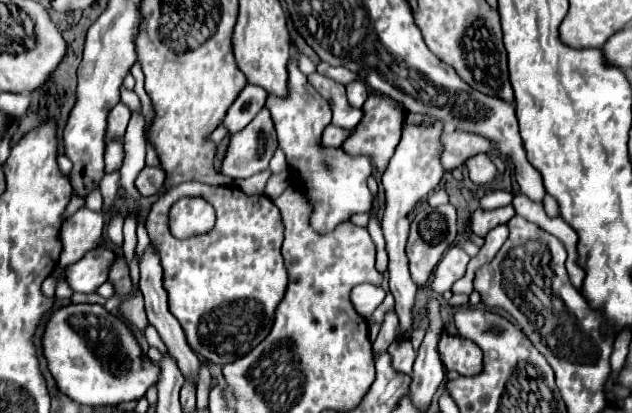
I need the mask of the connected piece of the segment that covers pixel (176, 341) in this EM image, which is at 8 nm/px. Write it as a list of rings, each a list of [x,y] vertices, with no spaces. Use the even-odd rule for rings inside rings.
[[[149,245],[141,257],[141,263],[139,263],[139,287],[143,291],[143,297],[145,297],[145,311],[147,311],[147,317],[149,317],[149,323],[157,329],[159,337],[163,339],[163,343],[167,345],[169,353],[173,353],[173,357],[177,357],[177,363],[179,363],[179,369],[181,373],[193,373],[193,381],[197,381],[197,369],[199,369],[199,357],[193,353],[193,349],[189,347],[187,339],[185,339],[185,333],[181,329],[181,325],[177,323],[177,319],[169,313],[169,305],[167,305],[167,293],[163,289],[163,269],[161,269],[161,261],[159,261],[159,255],[157,255],[157,249],[153,245]]]

